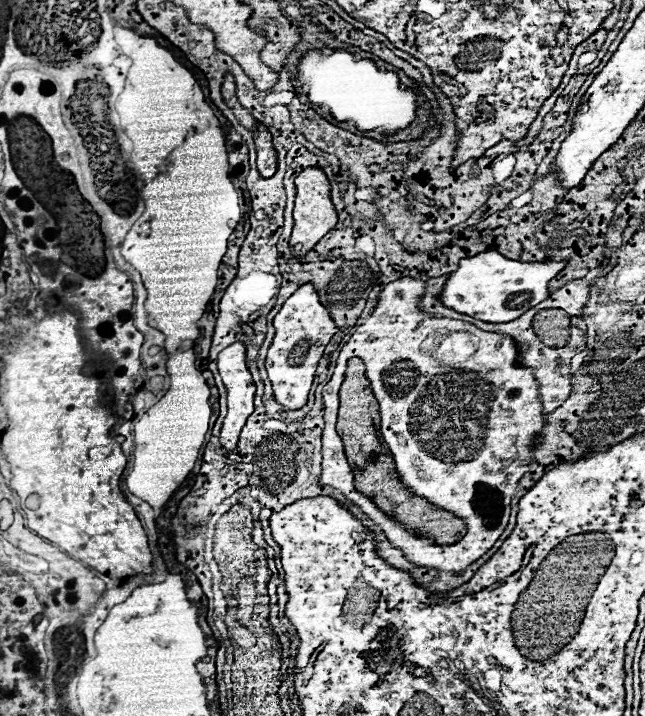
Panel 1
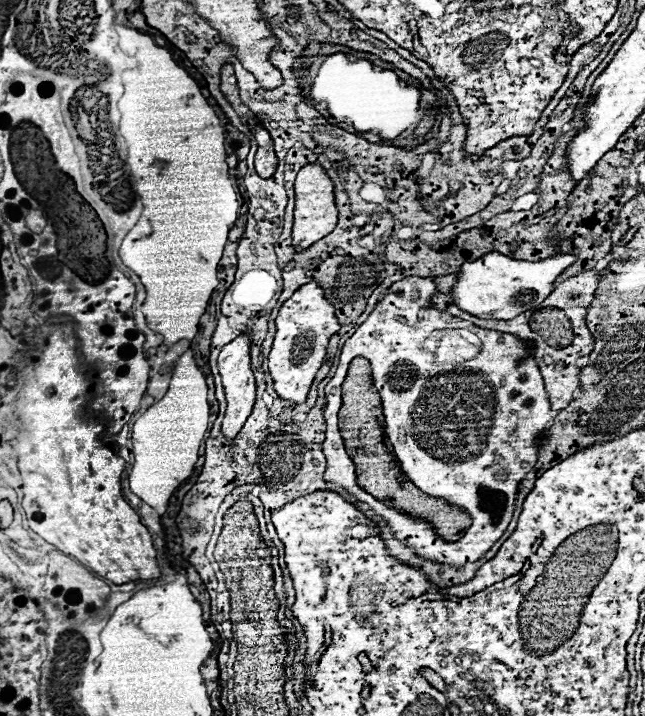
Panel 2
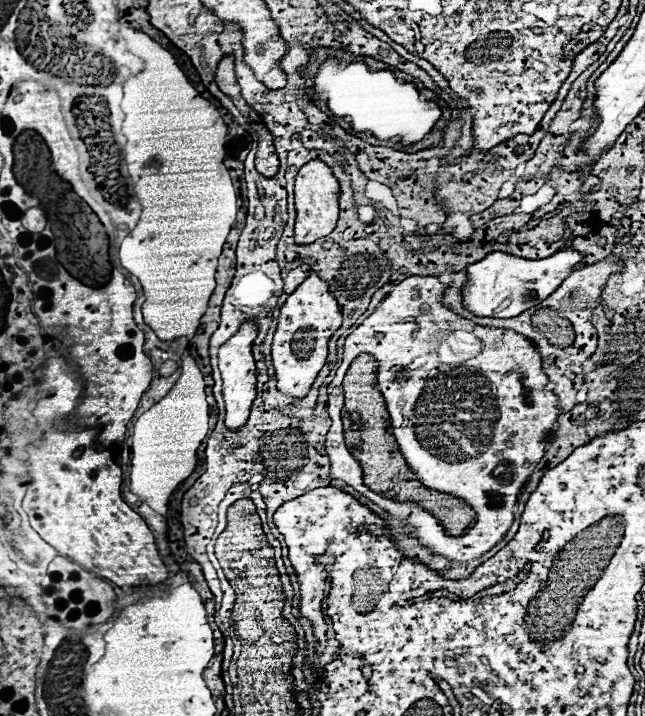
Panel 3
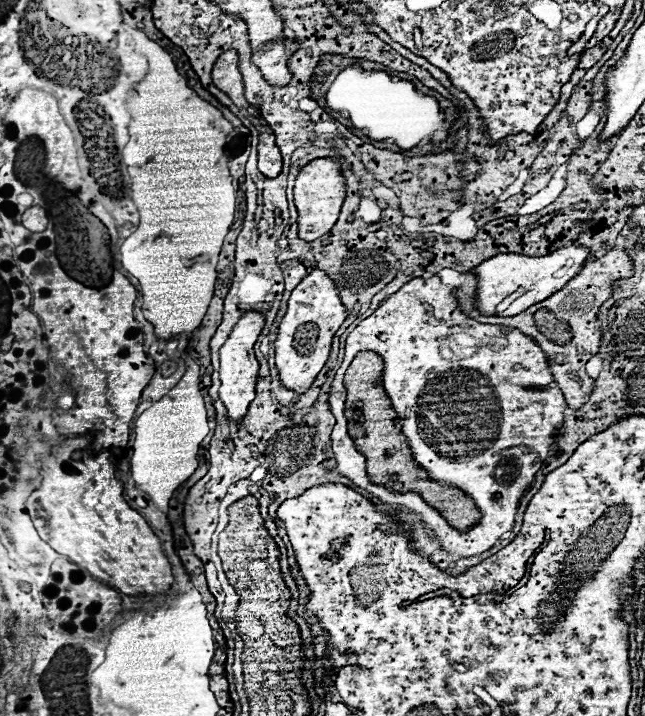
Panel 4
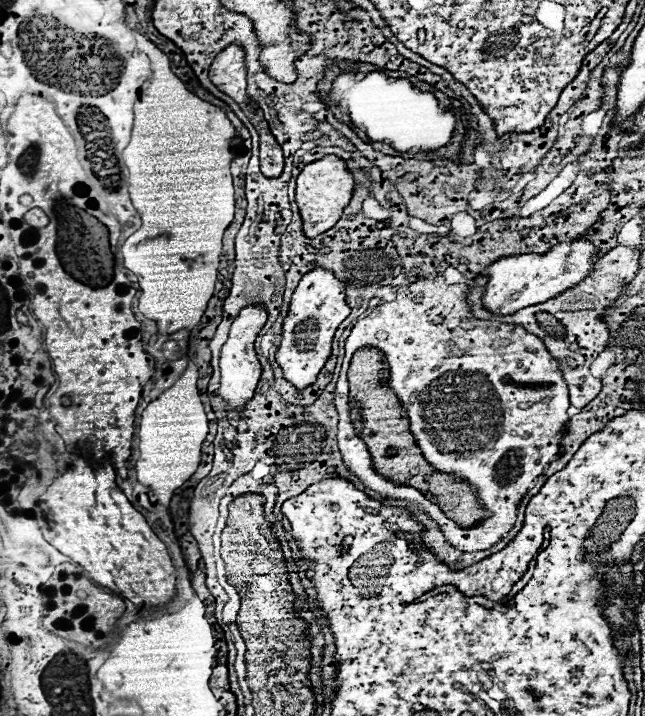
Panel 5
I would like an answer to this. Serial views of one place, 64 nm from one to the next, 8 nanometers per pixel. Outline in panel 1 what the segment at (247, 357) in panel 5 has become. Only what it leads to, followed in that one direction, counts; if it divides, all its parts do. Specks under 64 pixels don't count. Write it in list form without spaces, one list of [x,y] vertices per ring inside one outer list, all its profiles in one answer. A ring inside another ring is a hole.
[[[236,342],[218,354],[218,370],[228,390],[228,416],[220,434],[222,450],[228,454],[236,448],[242,426],[254,412],[256,386],[246,368],[246,348],[242,342]]]

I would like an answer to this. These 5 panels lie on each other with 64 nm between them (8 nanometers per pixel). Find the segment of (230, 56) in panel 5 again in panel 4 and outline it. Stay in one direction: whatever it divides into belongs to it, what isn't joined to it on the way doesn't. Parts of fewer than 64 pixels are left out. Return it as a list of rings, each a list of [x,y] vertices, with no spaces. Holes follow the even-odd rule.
[[[234,50],[224,52],[214,68],[212,68],[212,80],[216,84],[216,88],[220,88],[224,94],[228,94],[232,98],[232,102],[240,108],[246,110],[248,102],[242,96],[244,94],[244,86],[242,86],[242,76],[238,72],[238,54]]]

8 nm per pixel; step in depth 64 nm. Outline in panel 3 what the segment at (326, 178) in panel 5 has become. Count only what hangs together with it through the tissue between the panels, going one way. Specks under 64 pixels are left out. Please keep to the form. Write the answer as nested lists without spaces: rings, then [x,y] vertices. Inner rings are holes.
[[[320,160],[304,164],[296,176],[294,194],[296,194],[296,224],[294,224],[296,244],[312,244],[318,238],[328,236],[336,228],[338,196],[340,196],[340,186],[332,170]]]

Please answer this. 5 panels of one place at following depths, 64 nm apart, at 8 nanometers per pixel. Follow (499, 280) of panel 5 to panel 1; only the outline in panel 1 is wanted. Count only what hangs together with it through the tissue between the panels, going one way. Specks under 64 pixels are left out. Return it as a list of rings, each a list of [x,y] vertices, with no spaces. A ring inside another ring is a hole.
[[[496,250],[478,252],[476,256],[462,258],[458,270],[448,274],[438,300],[442,306],[482,322],[510,322],[548,298],[548,282],[562,268],[564,262],[518,262]]]

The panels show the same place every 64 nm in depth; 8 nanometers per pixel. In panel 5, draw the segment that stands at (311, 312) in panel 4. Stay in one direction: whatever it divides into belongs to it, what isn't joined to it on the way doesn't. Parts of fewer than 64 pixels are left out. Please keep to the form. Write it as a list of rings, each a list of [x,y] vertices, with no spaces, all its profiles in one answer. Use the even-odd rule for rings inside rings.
[[[314,268],[302,276],[300,284],[292,294],[290,312],[282,324],[282,342],[276,352],[276,362],[280,364],[284,378],[298,390],[304,390],[310,384],[314,384],[318,372],[330,358],[334,332],[340,326],[340,322],[344,322],[350,314],[344,290],[346,284],[334,278],[330,270]]]

